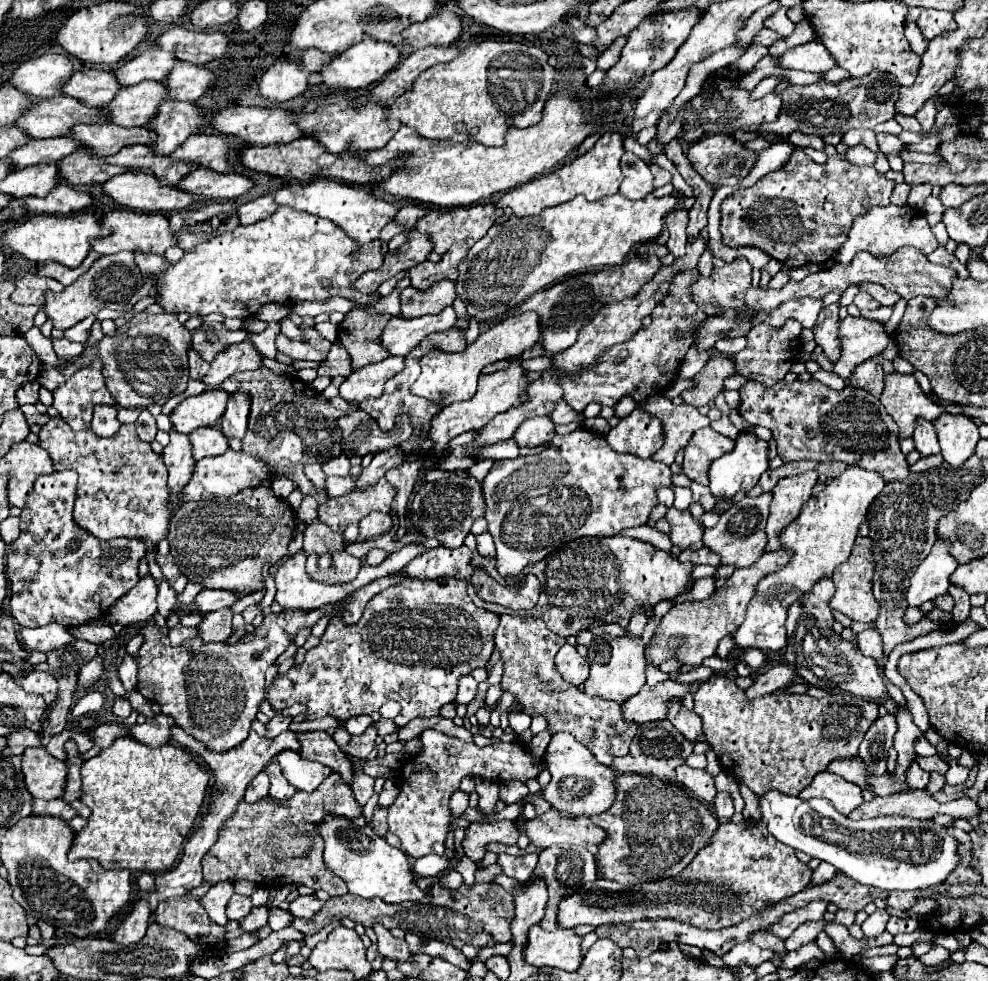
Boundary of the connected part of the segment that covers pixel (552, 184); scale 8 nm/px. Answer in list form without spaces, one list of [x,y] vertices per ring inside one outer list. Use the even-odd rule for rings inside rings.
[[[606,132],[604,136],[598,138],[598,142],[584,154],[578,156],[576,160],[572,160],[570,164],[564,164],[562,168],[544,174],[536,180],[530,180],[528,184],[506,192],[496,208],[512,208],[512,212],[516,216],[538,216],[544,208],[548,206],[558,206],[564,204],[568,200],[572,200],[574,196],[582,194],[588,200],[600,200],[604,196],[612,196],[618,192],[618,186],[622,182],[622,172],[620,172],[620,158],[624,154],[624,146],[622,146],[622,134],[620,132]]]

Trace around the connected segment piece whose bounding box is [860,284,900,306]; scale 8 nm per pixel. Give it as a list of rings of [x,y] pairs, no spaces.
[[[862,284],[860,290],[866,290],[876,302],[880,302],[880,306],[894,306],[900,296],[896,296],[896,292],[884,288],[884,286],[876,286],[876,284]]]

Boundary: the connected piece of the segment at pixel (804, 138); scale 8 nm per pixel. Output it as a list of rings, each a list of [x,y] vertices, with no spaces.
[[[792,132],[786,138],[788,144],[796,146],[796,148],[814,148],[814,150],[824,150],[824,142],[820,136],[814,134],[802,134],[802,132]]]

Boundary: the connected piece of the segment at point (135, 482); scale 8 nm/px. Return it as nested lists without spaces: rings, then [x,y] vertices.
[[[50,418],[40,434],[38,444],[44,448],[54,464],[54,470],[58,472],[74,468],[80,474],[78,480],[78,498],[74,504],[74,520],[80,524],[80,528],[92,532],[100,540],[112,540],[112,538],[140,538],[140,540],[152,540],[158,544],[168,534],[168,522],[172,518],[172,508],[168,504],[168,470],[162,462],[162,456],[156,454],[148,442],[142,442],[136,436],[134,424],[122,424],[120,430],[110,438],[96,436],[90,428],[74,432],[62,418]]]

